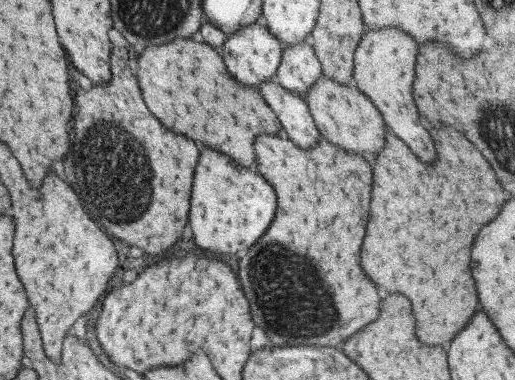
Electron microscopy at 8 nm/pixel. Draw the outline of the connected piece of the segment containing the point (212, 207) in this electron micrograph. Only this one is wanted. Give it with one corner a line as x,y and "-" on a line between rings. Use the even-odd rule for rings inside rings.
203,149
195,171
189,225
197,247
235,255
241,249
249,249
271,225
275,217
275,191
257,173
233,163
219,151

